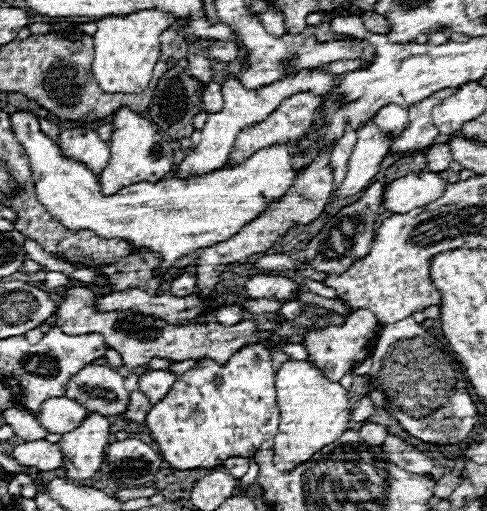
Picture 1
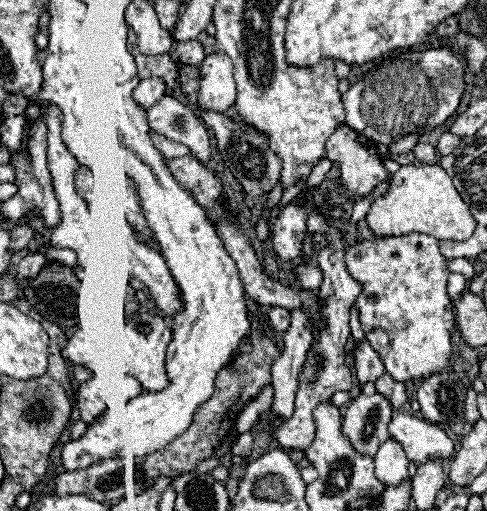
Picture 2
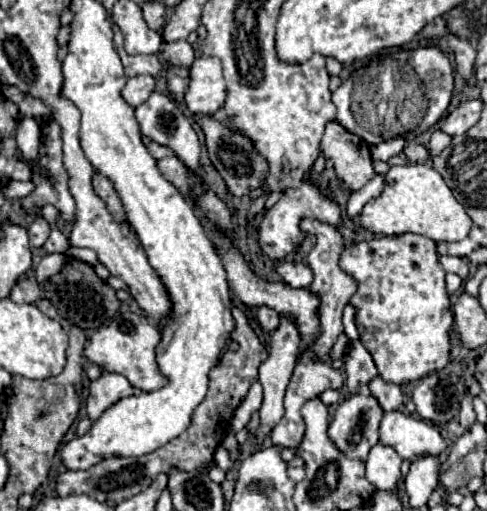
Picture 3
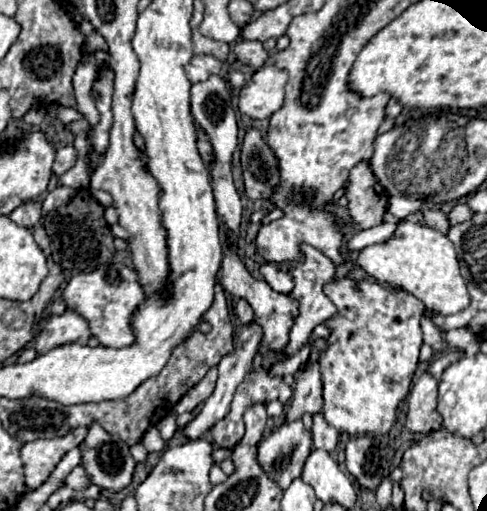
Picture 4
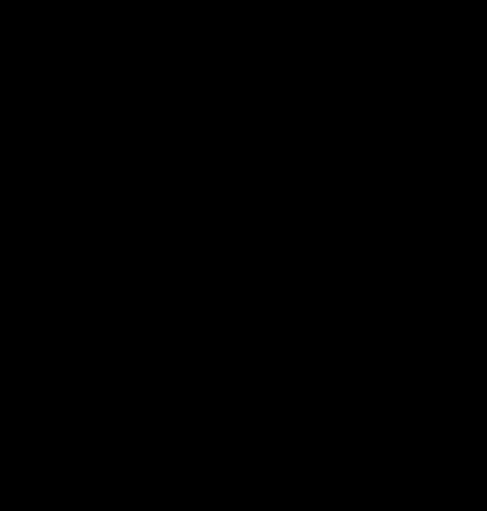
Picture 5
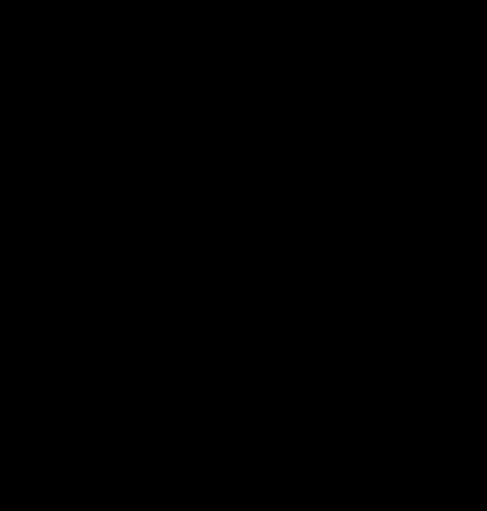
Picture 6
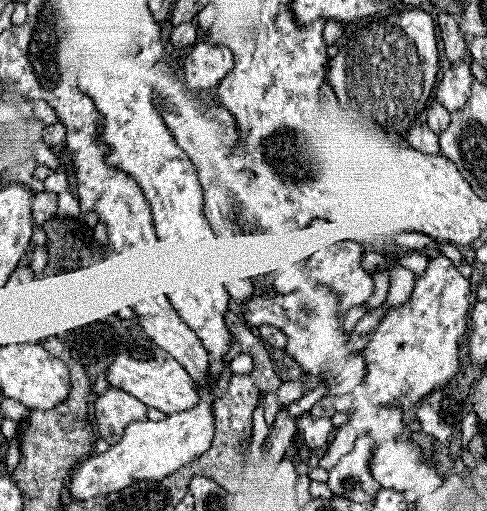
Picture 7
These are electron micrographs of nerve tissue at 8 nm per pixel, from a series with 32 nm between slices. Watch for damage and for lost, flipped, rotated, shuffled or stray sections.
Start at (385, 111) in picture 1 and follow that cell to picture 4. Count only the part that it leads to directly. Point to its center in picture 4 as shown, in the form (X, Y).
(198, 71)

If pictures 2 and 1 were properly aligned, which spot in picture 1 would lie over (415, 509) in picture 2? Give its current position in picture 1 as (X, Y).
(15, 446)

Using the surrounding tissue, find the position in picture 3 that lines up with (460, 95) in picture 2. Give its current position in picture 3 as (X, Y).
(449, 95)

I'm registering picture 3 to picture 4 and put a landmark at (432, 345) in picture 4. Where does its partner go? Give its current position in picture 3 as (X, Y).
(456, 271)

